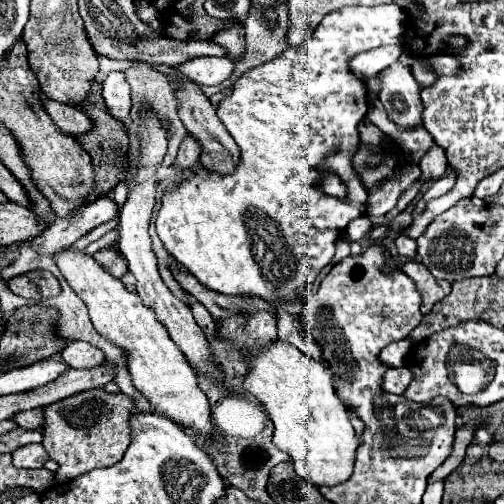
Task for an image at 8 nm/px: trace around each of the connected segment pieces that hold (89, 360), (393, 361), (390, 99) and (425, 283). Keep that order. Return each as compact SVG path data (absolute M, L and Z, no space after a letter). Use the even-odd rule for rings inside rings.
M70 342L64 350L62 350L62 360L70 366L70 368L94 368L96 364L104 362L104 352L96 346L92 346L90 342Z
M406 338L406 340L392 342L392 344L388 344L386 348L380 350L378 362L380 362L382 366L388 366L388 368L402 368L402 366L406 364L410 346L412 346L412 342L410 342L408 338Z
M396 62L380 74L380 80L378 100L386 108L388 118L404 126L420 124L420 86L412 78L410 66Z
M406 260L400 270L416 282L416 288L418 288L418 292L422 296L422 306L420 306L422 314L428 314L432 310L432 306L436 304L436 300L442 300L448 294L450 284L446 280L438 282L428 272L428 268L424 268L424 264L420 264L416 260Z

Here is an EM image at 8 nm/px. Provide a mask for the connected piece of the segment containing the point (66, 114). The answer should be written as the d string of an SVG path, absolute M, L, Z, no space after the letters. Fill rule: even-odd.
M48 100L48 114L52 116L54 124L70 136L80 136L80 132L88 132L88 128L92 128L88 116L70 104Z

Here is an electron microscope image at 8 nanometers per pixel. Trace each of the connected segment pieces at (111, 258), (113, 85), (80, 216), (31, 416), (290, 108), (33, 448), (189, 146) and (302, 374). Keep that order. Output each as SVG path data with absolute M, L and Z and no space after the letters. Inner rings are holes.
M112 248L100 250L100 252L96 252L94 256L96 256L96 260L98 260L100 264L104 264L104 268L106 268L112 276L116 276L116 278L122 278L122 276L128 272L126 258L124 258L120 252L112 250Z
M122 72L108 74L102 86L102 98L104 98L106 114L124 122L122 116L130 114L132 102L130 102L130 84Z
M104 194L104 196L96 198L94 202L76 210L70 220L56 220L44 232L44 236L38 236L32 240L32 246L40 254L52 256L52 252L56 252L56 248L70 246L72 242L90 234L94 228L112 220L116 214L118 214L118 206L116 206L114 198L110 198L110 194Z
M34 408L34 410L28 410L28 412L16 412L16 416L12 416L12 420L24 428L24 430L36 430L42 426L44 418L42 418L42 410Z
M380 4L380 6L344 6L338 8L330 14L324 16L324 20L320 22L320 26L316 28L312 40L308 40L308 44L304 44L302 50L294 50L288 48L286 52L282 52L276 60L262 64L254 70L250 70L248 74L244 74L236 84L232 94L220 102L218 106L218 118L222 120L222 124L226 126L226 130L230 132L230 136L234 138L234 142L240 148L242 154L242 162L240 168L236 172L232 172L232 176L208 176L208 172L204 172L204 168L200 168L198 172L192 172L192 176L182 182L180 186L176 186L172 192L168 192L162 200L162 208L160 214L156 216L156 230L160 240L164 242L166 250L182 264L188 268L190 274L194 274L198 278L200 284L204 284L208 290L226 294L226 296L258 296L266 302L294 302L300 298L300 292L310 286L316 276L320 274L320 270L332 262L334 252L336 252L336 240L342 236L342 232L346 230L348 222L354 218L360 218L366 214L366 198L368 198L368 190L362 186L362 182L356 178L356 174L352 172L352 162L350 162L350 152L360 144L360 136L358 136L358 122L366 116L368 112L368 96L366 96L366 84L362 80L358 80L354 74L350 74L348 70L348 60L360 52L368 52L372 48L384 46L384 44L396 44L402 46L402 34L404 34L404 10L398 4ZM340 146L342 152L336 156L328 156L328 152ZM320 164L328 164L330 168L334 168L342 180L348 186L348 200L350 202L338 202L336 198L328 198L324 196L320 190L316 190L316 182L320 178L318 174L318 166Z
M26 444L12 452L12 464L16 468L42 468L48 460L48 454L44 452L42 444Z
M190 136L184 138L184 142L180 144L180 150L178 150L178 156L174 160L172 166L180 168L180 170L188 170L196 164L196 140L192 140Z
M276 340L272 342L270 348L266 348L258 358L252 360L252 370L244 380L244 388L264 404L266 412L270 414L270 420L274 422L272 442L292 458L294 470L302 480L306 480L312 488L322 488L322 486L336 486L340 482L346 482L352 476L356 450L360 442L348 420L346 406L336 396L334 378L320 362L308 358L288 342Z

